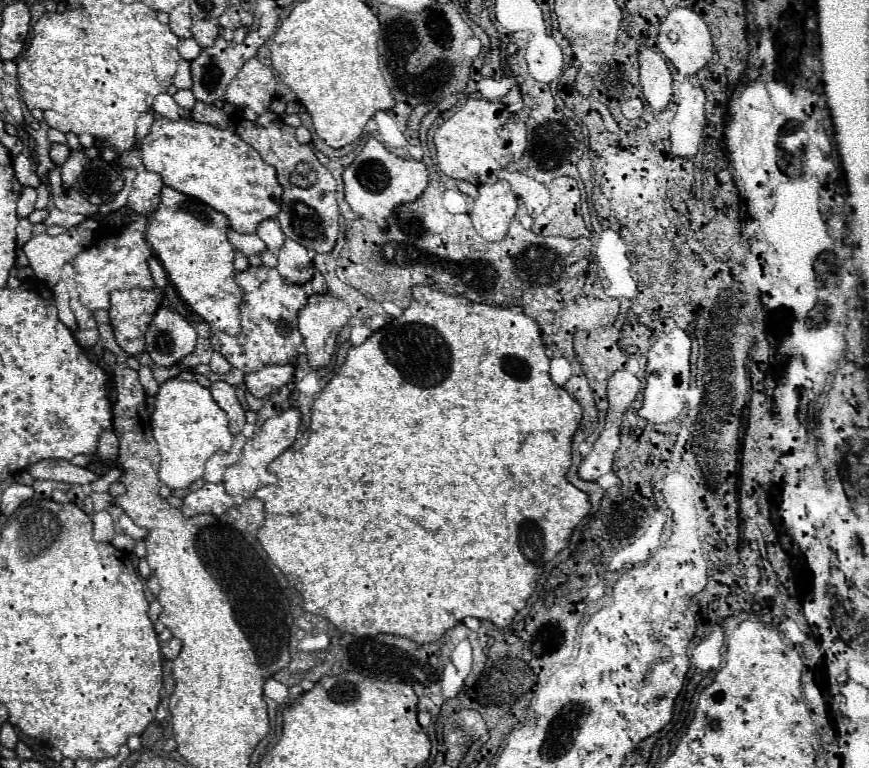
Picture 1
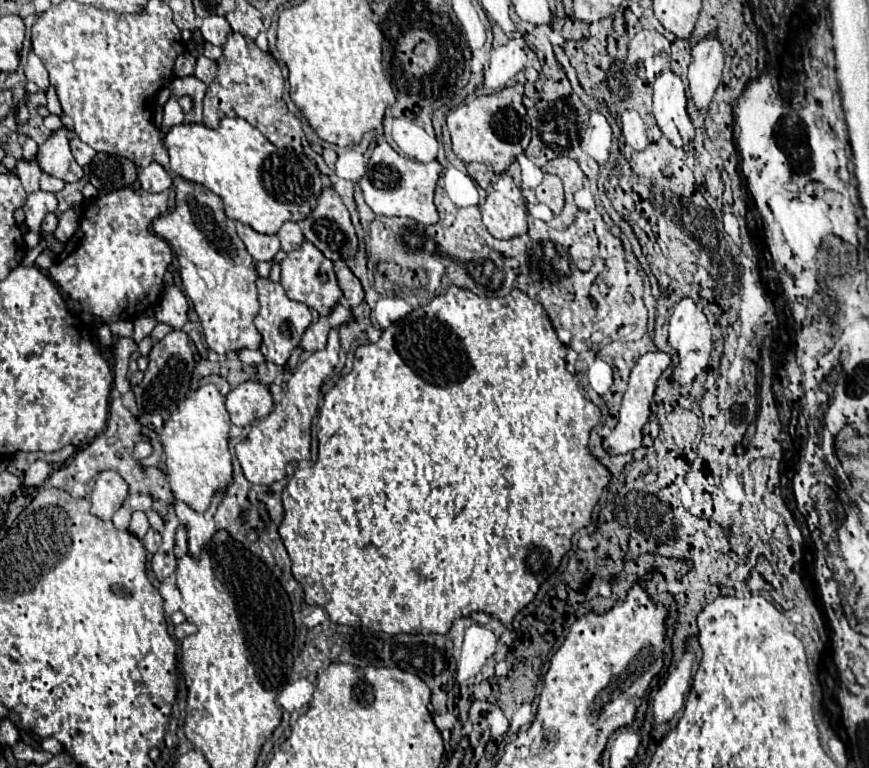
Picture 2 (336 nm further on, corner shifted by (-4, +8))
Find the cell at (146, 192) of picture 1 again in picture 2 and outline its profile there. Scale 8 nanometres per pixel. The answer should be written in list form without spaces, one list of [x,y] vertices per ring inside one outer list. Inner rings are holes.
[[[151,162],[149,166],[139,170],[139,182],[141,182],[141,188],[147,192],[163,192],[171,188],[171,176],[157,162]]]

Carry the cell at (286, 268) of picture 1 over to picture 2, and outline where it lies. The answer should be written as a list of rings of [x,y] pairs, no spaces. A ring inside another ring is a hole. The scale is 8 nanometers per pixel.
[[[303,240],[301,248],[287,252],[285,260],[281,262],[281,284],[283,284],[283,288],[291,300],[307,304],[309,308],[317,310],[319,316],[331,314],[333,306],[343,296],[339,286],[337,286],[333,262],[327,260],[325,256],[321,256],[321,252],[317,252],[317,248],[313,248],[313,244],[309,244],[309,240]]]

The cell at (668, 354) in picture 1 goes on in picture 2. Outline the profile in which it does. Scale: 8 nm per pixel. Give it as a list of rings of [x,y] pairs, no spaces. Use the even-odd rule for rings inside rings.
[[[683,298],[671,318],[669,318],[669,346],[677,350],[679,354],[679,364],[673,368],[671,382],[677,386],[687,386],[695,380],[695,376],[707,366],[709,354],[711,354],[711,328],[707,324],[705,314],[695,306],[691,298]]]

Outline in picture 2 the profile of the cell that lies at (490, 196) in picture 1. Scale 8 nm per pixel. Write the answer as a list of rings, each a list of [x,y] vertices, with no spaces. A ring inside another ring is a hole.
[[[501,174],[493,182],[493,192],[481,206],[481,216],[493,238],[507,240],[527,232],[525,198],[509,174]]]

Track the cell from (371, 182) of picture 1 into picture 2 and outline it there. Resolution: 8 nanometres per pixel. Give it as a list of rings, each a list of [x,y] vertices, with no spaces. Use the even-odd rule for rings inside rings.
[[[385,140],[379,142],[367,162],[365,176],[359,180],[367,206],[379,216],[407,216],[421,224],[437,224],[439,216],[433,204],[433,190],[443,166],[433,162],[417,162],[397,154]]]

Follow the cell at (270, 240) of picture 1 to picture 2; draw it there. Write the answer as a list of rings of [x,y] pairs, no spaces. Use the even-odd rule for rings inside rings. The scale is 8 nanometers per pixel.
[[[285,222],[285,224],[281,226],[281,230],[277,232],[277,236],[279,236],[281,248],[283,248],[285,252],[291,252],[291,250],[299,248],[301,242],[303,242],[303,232],[301,232],[301,228],[299,228],[297,222]]]

